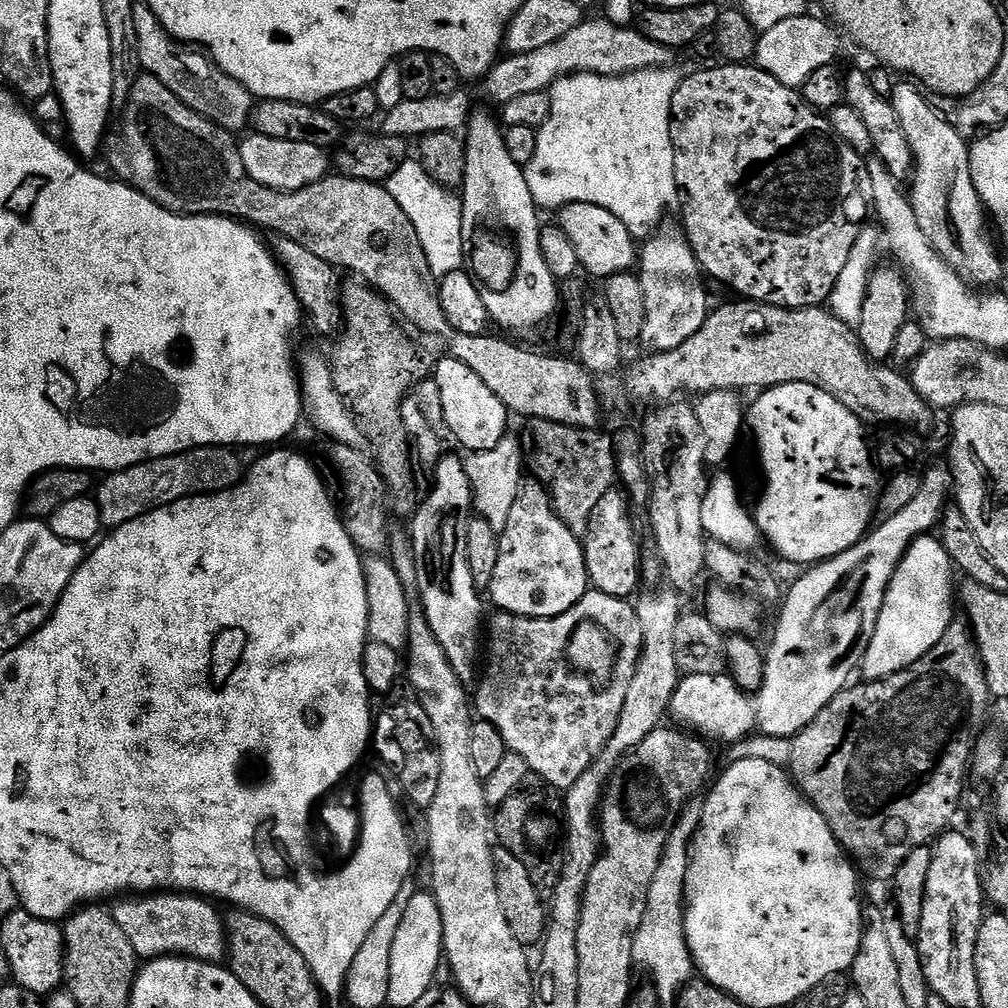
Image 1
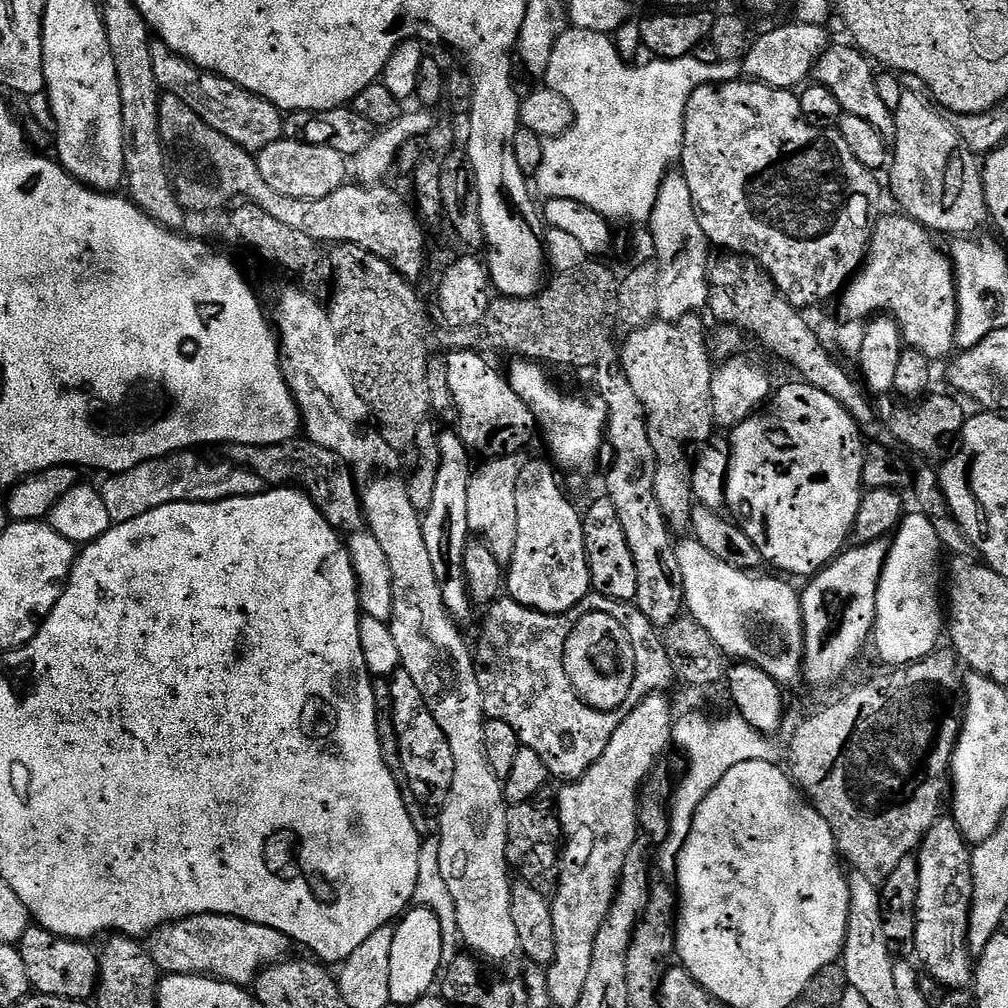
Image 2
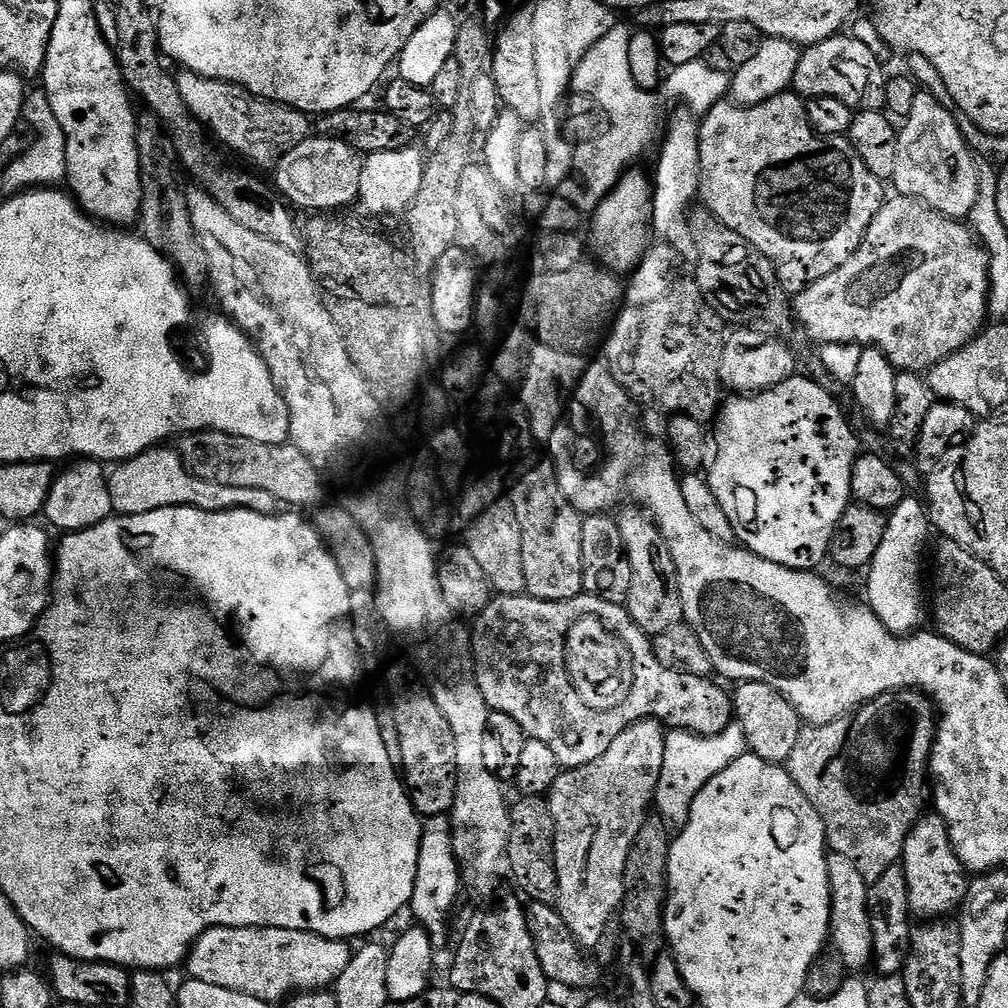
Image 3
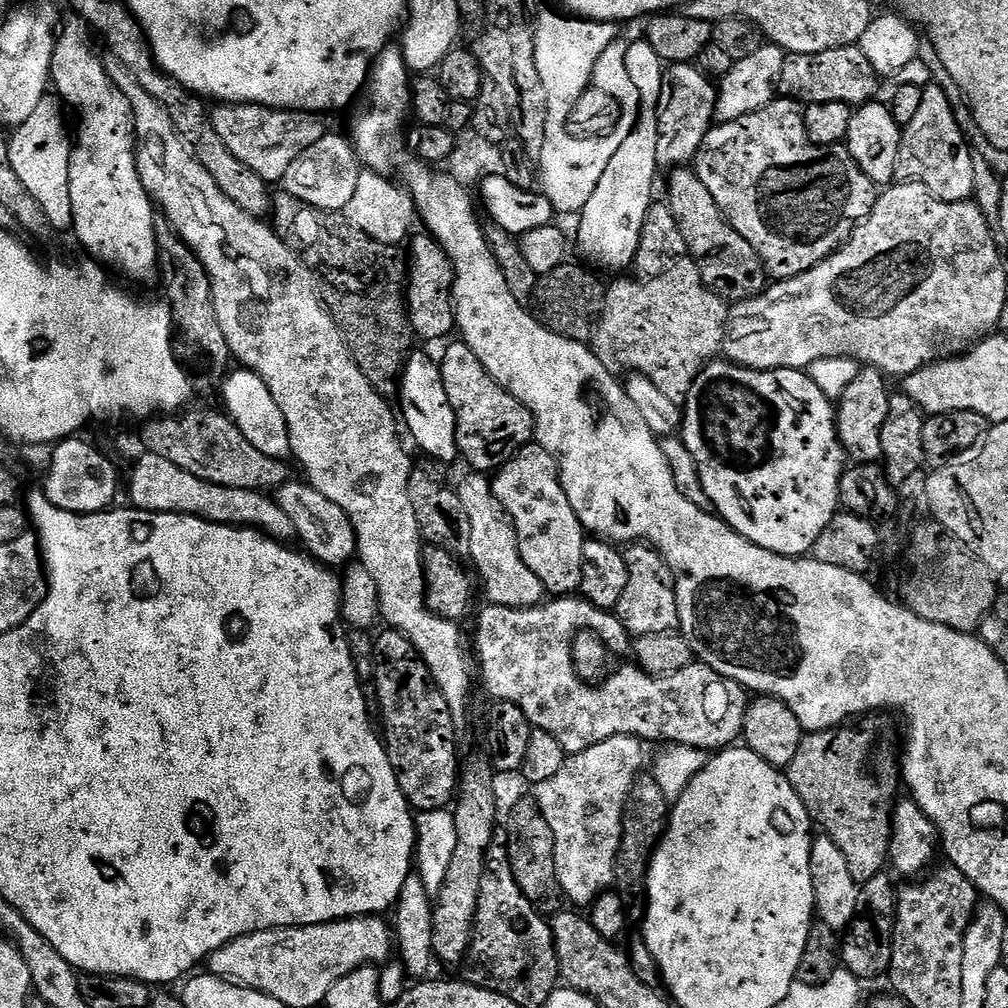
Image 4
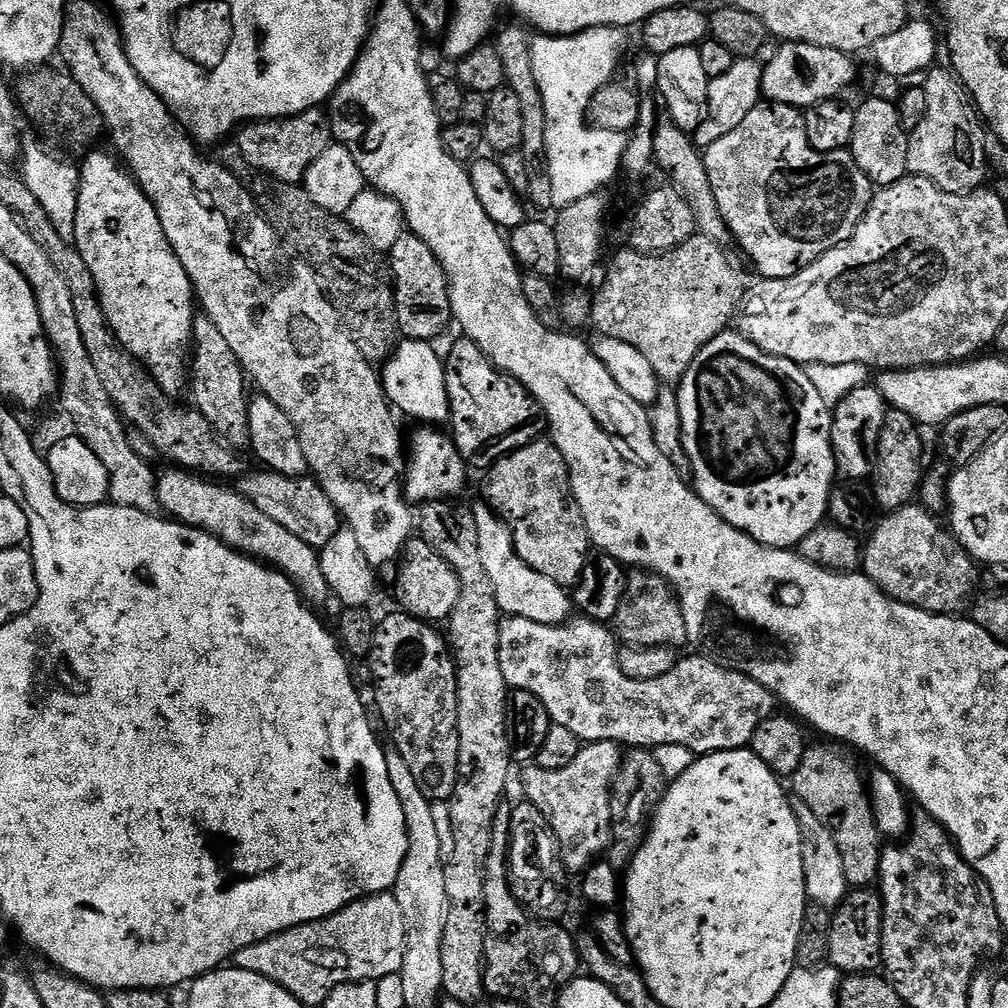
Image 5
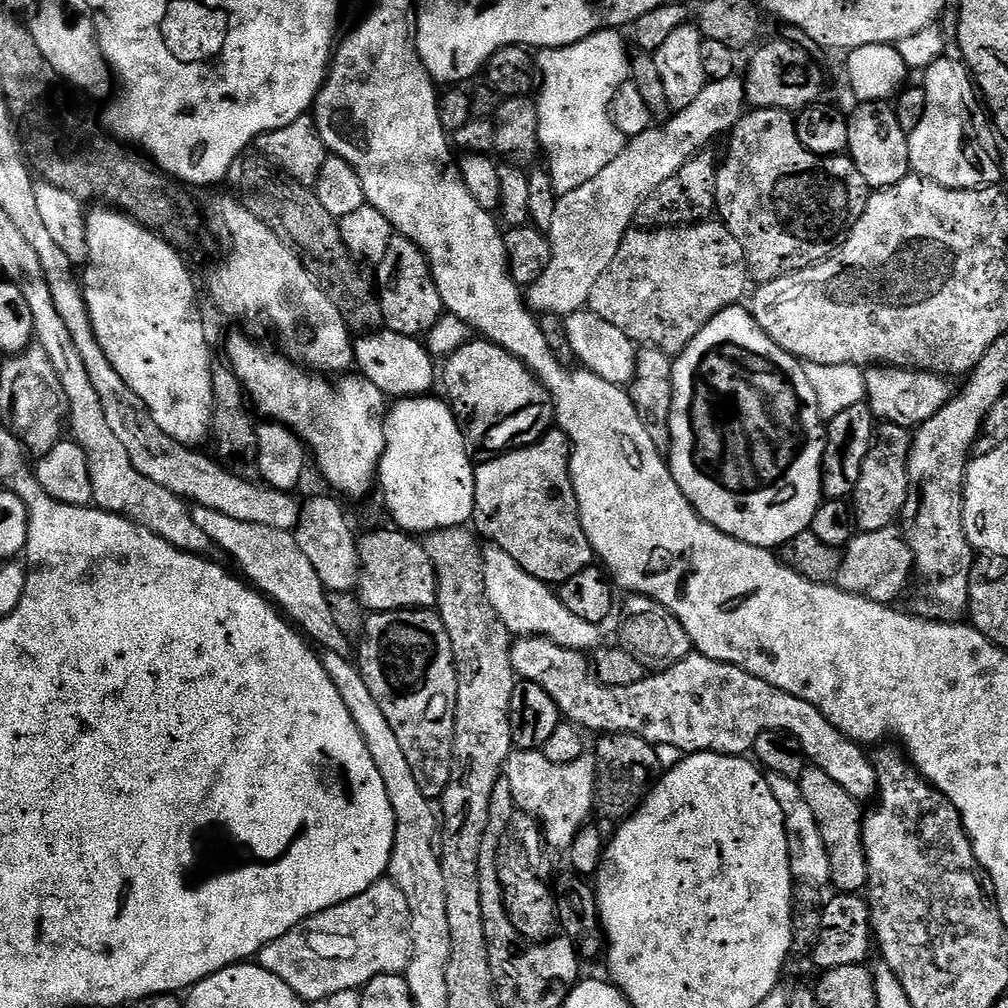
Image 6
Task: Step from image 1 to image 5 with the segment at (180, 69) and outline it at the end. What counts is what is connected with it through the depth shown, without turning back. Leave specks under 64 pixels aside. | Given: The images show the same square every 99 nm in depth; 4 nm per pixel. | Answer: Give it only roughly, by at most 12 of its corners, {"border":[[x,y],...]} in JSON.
{"border":[[316,110],[249,123],[240,152],[280,182],[299,181],[330,143]]}

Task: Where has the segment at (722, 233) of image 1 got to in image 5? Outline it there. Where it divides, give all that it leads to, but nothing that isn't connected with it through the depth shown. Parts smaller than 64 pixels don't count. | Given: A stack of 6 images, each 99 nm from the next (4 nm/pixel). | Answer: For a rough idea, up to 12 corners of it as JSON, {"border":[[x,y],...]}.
{"border":[[757,104],[702,152],[764,280],[833,247],[851,151]]}

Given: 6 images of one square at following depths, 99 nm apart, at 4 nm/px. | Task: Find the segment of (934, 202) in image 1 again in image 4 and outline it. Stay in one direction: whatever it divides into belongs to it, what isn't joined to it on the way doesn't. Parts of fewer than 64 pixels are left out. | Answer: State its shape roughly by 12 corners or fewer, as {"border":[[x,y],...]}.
{"border":[[925,87],[902,128],[896,180],[946,202],[978,187],[947,94]]}

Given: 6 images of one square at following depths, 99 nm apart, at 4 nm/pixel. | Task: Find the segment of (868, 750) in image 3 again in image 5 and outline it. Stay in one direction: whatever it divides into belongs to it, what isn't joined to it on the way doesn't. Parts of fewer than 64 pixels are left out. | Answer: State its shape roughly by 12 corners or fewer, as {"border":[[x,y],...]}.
{"border":[[805,747],[791,791],[831,830],[846,882],[877,883],[882,837],[857,753]]}

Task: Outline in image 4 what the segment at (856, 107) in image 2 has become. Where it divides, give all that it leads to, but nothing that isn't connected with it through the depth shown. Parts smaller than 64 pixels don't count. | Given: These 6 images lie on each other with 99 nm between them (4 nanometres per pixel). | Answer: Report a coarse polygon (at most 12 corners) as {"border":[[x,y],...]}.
{"border":[[859,46],[785,59],[778,92],[801,105],[867,104],[878,77]]}

